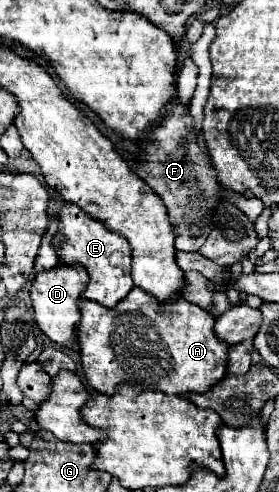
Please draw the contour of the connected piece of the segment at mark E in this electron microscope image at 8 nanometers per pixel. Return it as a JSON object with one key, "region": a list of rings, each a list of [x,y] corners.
{"region":[[[72,203],[62,207],[58,215],[60,215],[60,227],[52,245],[56,247],[58,255],[62,255],[62,259],[66,259],[68,263],[80,263],[88,271],[90,281],[88,281],[86,291],[82,293],[82,299],[114,309],[134,287],[132,277],[130,277],[130,267],[132,267],[130,243],[122,235],[108,231],[96,219],[88,219],[88,215]]]}

